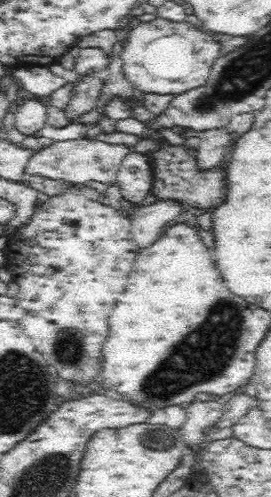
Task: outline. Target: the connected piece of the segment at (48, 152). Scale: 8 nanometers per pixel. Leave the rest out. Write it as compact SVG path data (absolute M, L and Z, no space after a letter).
M69 139L49 143L48 147L39 150L31 158L26 168L27 174L39 174L51 179L70 181L83 186L90 180L113 184L116 173L122 165L123 159L132 153L133 149L127 145L109 145L98 140Z

